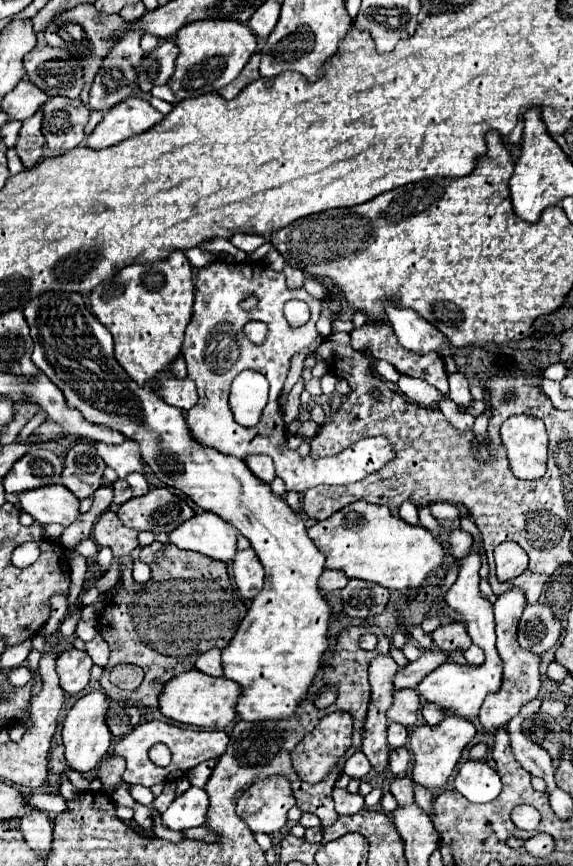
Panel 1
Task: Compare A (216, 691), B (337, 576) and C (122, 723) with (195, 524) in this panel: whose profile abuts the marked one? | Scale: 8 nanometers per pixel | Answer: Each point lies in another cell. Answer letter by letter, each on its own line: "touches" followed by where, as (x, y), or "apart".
A: apart
B: apart
C: apart

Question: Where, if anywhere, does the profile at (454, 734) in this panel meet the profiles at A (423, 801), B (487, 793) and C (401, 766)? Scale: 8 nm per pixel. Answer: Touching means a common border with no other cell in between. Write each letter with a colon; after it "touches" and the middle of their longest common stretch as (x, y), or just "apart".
A: touches (423, 786)
B: touches (453, 775)
C: touches (412, 758)

